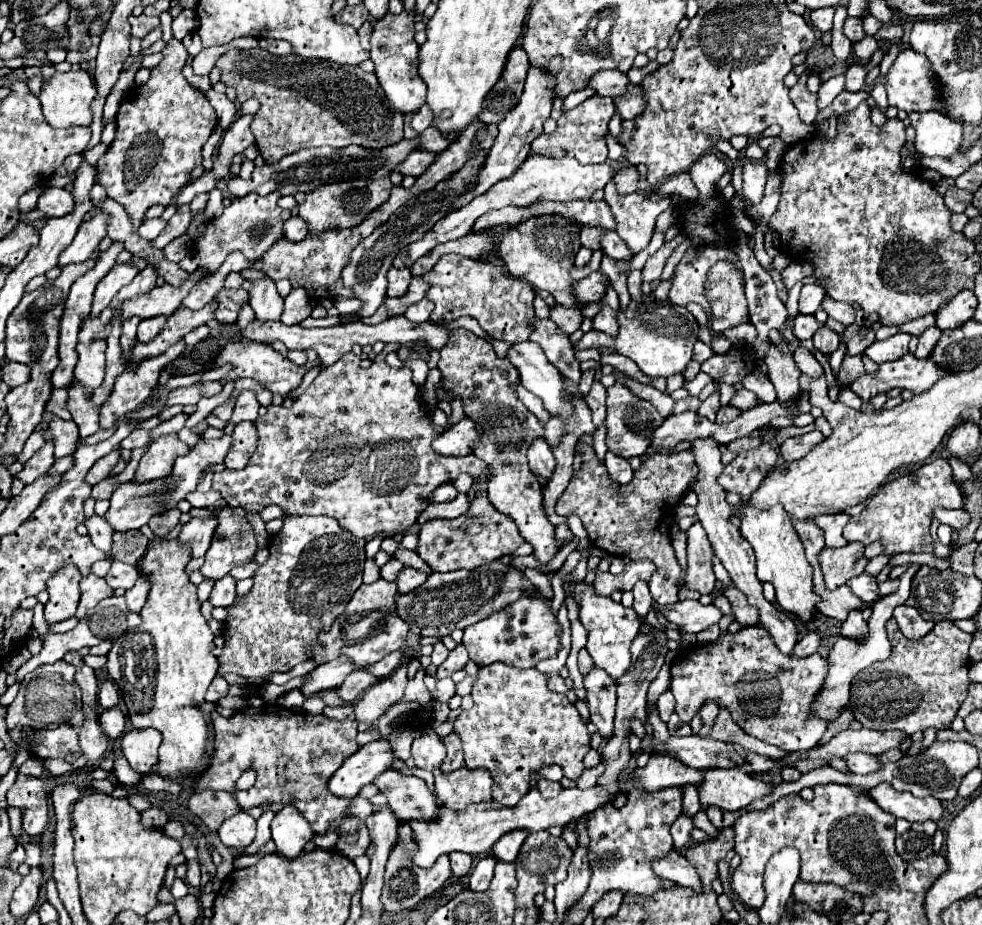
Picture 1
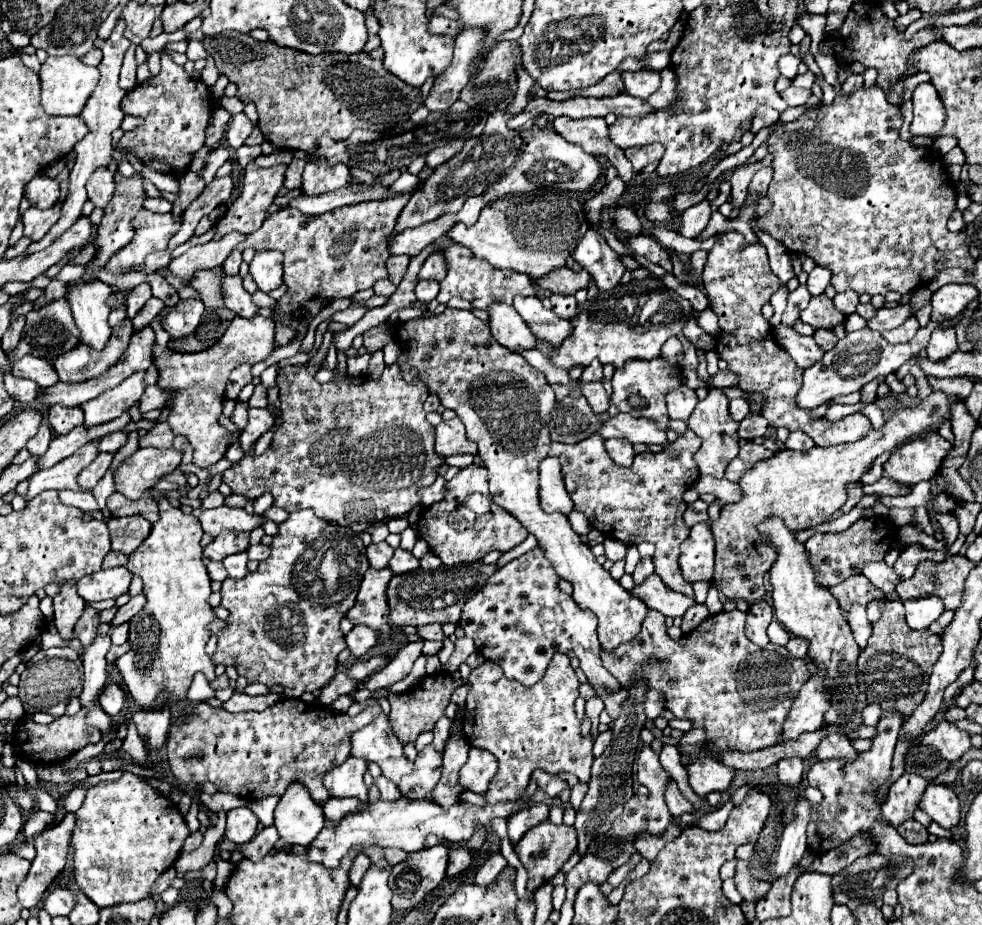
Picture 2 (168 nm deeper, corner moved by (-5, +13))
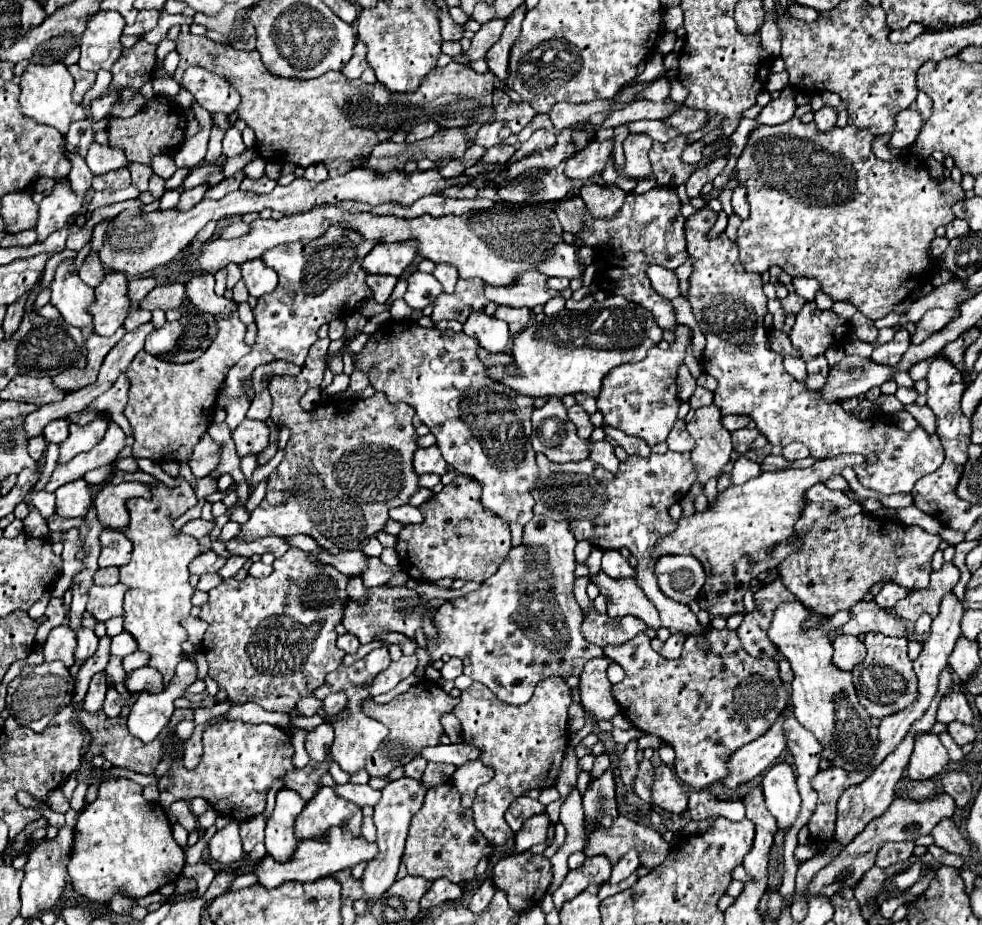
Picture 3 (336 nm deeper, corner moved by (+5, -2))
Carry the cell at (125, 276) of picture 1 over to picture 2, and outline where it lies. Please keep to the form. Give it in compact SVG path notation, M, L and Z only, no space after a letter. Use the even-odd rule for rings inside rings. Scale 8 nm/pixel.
M142 208L140 216L136 216L136 220L132 222L132 228L136 228L134 238L130 240L130 244L120 248L120 252L116 252L112 260L108 260L106 270L118 274L124 268L142 264L150 252L164 250L168 246L170 236L178 232L180 224L182 216L174 218L172 212L156 214Z

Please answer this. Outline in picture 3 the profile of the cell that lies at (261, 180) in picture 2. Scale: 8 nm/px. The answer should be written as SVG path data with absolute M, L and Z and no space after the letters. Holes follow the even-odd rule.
M262 175L260 179L242 179L242 183L240 183L240 189L242 191L260 191L260 193L270 193L272 189L276 187L276 181L272 181L272 179L268 179L266 175Z

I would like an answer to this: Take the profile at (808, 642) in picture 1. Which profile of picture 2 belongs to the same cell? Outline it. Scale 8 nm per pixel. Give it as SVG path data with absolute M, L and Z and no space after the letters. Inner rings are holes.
M790 638L790 642L786 644L786 648L790 650L790 654L792 656L796 656L796 658L806 658L806 640L802 640L802 638Z

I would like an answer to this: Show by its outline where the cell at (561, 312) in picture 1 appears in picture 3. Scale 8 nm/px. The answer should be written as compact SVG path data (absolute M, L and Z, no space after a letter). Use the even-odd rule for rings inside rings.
M558 295L558 299L550 299L550 303L544 305L544 315L546 315L546 317L554 317L554 315L558 315L562 309L564 309L564 297Z

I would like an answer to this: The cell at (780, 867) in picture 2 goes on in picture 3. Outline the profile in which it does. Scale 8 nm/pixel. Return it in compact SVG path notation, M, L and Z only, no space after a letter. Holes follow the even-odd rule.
M788 763L772 765L762 779L762 789L766 807L778 821L778 829L788 833L800 813L800 793L796 789L794 769Z

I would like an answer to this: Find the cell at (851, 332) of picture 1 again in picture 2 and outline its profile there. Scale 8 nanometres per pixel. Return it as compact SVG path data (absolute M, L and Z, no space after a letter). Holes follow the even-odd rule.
M906 302L906 304L900 304L900 306L878 310L876 318L868 320L868 326L872 330L886 332L886 330L892 330L892 328L898 328L910 316L912 316L912 306L910 306L910 302Z

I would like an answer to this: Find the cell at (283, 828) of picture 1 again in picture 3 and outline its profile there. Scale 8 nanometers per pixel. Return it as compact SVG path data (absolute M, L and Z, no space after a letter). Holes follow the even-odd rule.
M280 789L276 795L274 813L266 821L266 851L278 861L288 861L296 847L298 839L294 833L294 823L306 801L290 789Z

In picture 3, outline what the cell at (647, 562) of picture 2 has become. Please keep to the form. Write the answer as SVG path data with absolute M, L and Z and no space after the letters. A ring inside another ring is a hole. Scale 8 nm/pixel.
M604 551L602 571L612 579L628 579L636 577L636 569L628 565L628 561L618 551Z

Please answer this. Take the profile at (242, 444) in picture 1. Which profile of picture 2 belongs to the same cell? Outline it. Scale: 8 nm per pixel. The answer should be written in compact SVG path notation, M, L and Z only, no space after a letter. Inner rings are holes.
M250 408L248 410L250 414L250 420L244 428L244 432L240 434L240 442L242 442L242 448L248 452L248 448L254 444L256 438L260 438L264 432L268 432L272 426L274 426L274 416L270 410L260 410L260 408Z

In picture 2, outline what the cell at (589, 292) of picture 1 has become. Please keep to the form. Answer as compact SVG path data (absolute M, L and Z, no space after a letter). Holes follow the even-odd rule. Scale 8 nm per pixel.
M556 268L556 272L550 272L548 276L544 276L544 280L532 280L538 288L542 290L550 290L552 294L574 294L580 288L586 288L590 280L590 274L586 270L574 272L570 268Z

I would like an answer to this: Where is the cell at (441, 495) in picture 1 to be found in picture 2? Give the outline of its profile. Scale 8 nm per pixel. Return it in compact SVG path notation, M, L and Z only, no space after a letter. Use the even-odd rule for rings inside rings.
M438 476L432 486L420 490L420 506L428 508L430 504L440 502L444 496L446 496L446 480L444 480L444 476Z

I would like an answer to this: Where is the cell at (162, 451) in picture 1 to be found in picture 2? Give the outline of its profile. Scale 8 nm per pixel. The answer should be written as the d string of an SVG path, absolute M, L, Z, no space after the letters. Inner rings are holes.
M140 448L116 468L116 492L126 496L128 500L140 500L140 496L150 490L160 478L172 474L180 460L182 454L174 448Z

